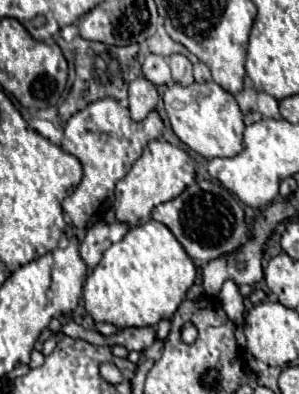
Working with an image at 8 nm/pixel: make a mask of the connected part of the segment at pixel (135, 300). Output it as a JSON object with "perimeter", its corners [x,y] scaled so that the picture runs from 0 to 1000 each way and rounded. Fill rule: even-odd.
{"perimeter":[[[502,558],[482,574],[435,579],[401,614],[375,619],[348,640],[334,670],[288,706],[281,746],[274,746],[281,777],[321,817],[361,817],[361,822],[381,822],[388,832],[522,827],[535,812],[575,807],[575,797],[609,772],[629,731],[649,721],[649,706],[656,706],[656,675],[602,624],[602,614],[582,604],[582,594],[548,569]]]}

